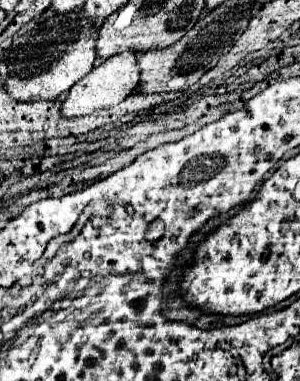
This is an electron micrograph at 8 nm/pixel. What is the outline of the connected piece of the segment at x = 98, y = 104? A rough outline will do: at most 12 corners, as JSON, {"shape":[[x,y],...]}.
{"shape":[[136,53],[96,65],[64,97],[60,117],[124,101],[138,83]]}

